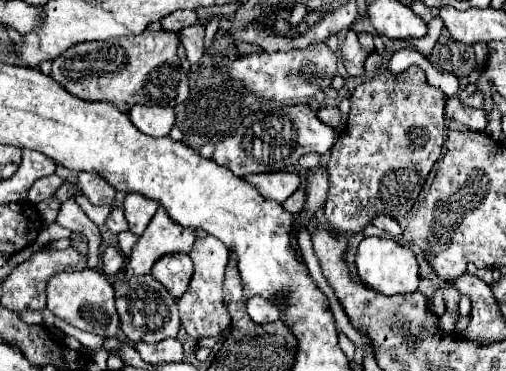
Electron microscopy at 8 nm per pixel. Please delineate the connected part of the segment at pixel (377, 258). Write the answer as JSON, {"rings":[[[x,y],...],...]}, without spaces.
{"rings":[[[377,236],[365,238],[357,248],[355,264],[357,264],[357,274],[361,282],[381,294],[393,296],[393,294],[403,294],[403,292],[415,292],[419,286],[419,264],[413,250],[409,250],[407,246],[395,240],[377,238]]]}

